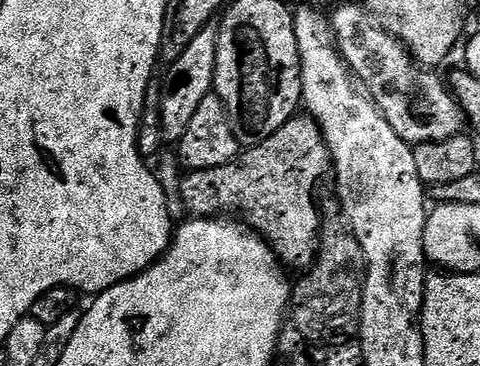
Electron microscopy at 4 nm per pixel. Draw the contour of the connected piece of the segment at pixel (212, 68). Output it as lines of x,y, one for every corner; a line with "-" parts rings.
218,24
207,25
191,40
189,47
177,55
175,61
166,66
167,74
161,77
161,103
159,104
159,119
163,140
167,143
178,143
189,131
189,123
197,111
197,106
207,97
212,96
215,88
215,72
217,71
217,39

